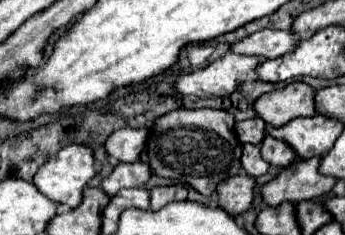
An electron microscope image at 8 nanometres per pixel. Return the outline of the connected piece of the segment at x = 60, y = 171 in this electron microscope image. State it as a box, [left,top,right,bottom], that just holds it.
[34,144,96,208]

